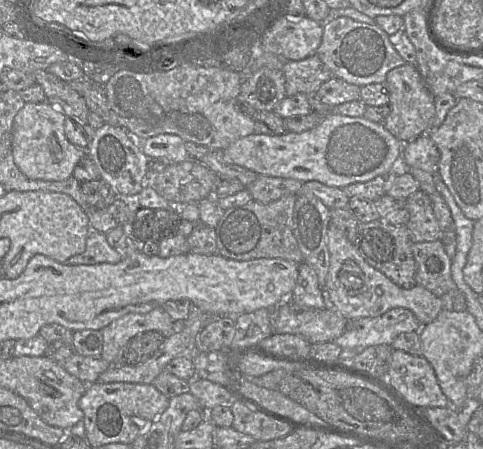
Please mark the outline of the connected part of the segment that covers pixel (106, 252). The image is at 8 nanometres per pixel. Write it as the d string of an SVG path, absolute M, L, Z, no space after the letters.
M91 231L86 240L85 251L69 258L65 263L69 265L114 264L121 260L116 249L108 244L105 234Z

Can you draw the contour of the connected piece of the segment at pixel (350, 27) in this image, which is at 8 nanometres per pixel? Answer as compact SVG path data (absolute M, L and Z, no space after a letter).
M338 17L323 23L322 39L316 54L333 76L359 87L385 82L391 69L406 63L389 41L389 35L378 25L348 17Z

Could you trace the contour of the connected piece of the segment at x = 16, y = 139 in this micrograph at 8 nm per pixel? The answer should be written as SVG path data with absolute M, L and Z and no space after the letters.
M47 101L26 102L16 114L12 126L12 155L18 169L30 180L63 181L70 178L74 168L84 156L85 150L73 145L66 137L64 122L66 116Z

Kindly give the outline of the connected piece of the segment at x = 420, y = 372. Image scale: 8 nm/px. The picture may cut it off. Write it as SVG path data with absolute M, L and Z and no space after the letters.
M392 350L385 379L393 390L416 407L445 408L450 405L434 369L423 356Z

